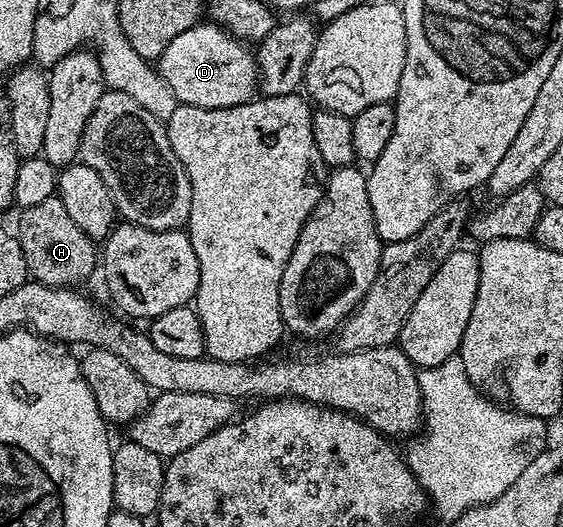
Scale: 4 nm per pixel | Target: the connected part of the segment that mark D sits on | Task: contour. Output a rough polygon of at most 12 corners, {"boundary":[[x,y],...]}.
{"boundary":[[197,23],[158,58],[181,105],[225,109],[258,93],[256,54]]}

